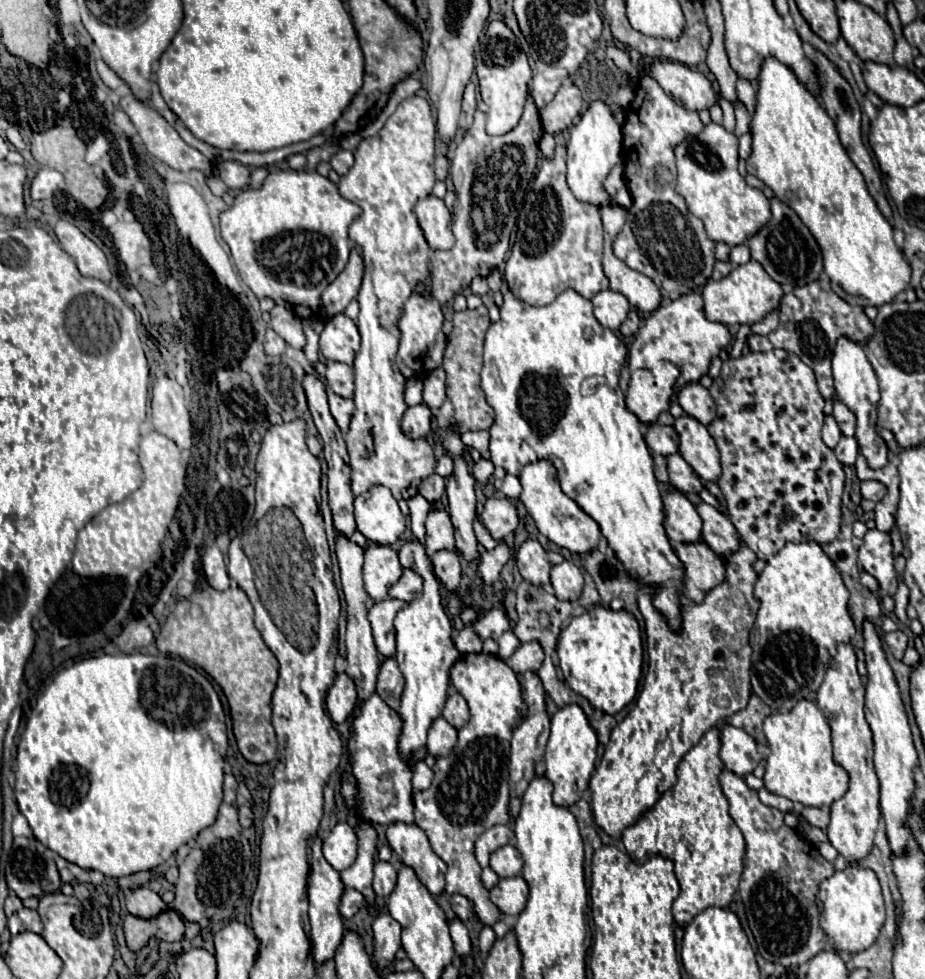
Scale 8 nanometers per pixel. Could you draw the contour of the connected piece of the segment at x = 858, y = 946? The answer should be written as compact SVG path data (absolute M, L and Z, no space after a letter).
M858 864L846 866L842 872L834 872L820 884L818 900L822 902L820 928L830 938L830 948L838 954L856 954L870 948L884 926L884 902L878 878L872 870Z

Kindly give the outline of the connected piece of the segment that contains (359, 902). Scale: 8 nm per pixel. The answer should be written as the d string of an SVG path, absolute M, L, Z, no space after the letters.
M344 890L342 898L340 898L340 904L338 904L342 920L352 918L362 906L364 906L364 896L360 892L356 892L356 890Z

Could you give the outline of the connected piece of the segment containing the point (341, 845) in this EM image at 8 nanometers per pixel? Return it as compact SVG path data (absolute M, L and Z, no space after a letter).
M340 822L332 828L322 846L324 858L334 870L350 868L356 860L356 832L348 822Z

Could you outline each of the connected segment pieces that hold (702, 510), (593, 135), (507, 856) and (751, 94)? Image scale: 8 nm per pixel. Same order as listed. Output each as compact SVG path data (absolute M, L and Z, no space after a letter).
M700 504L698 514L704 522L702 528L702 540L718 554L718 556L730 556L740 548L740 536L734 524L726 514L716 510L710 504Z
M596 100L590 104L590 108L582 114L580 122L570 130L570 140L568 140L568 172L566 172L566 182L576 200L586 202L586 204L596 204L608 206L610 196L604 190L604 180L610 174L610 170L620 164L622 160L622 132L620 124L614 120L614 114L610 108L602 102Z
M506 844L502 848L498 848L496 852L492 852L490 856L490 868L500 876L500 878L512 878L512 876L520 876L522 872L522 856L520 852Z
M740 78L736 82L736 90L738 90L738 100L746 106L748 114L752 116L752 108L756 108L756 88L748 80Z

